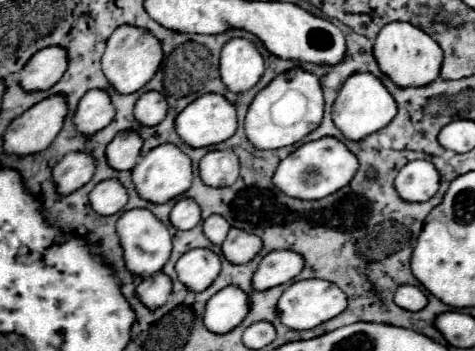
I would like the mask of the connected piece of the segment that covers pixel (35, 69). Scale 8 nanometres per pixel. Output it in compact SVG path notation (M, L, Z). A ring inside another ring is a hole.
M46 47L38 51L26 63L26 67L18 71L18 83L28 93L46 91L54 83L58 83L64 71L66 71L66 51L62 51L62 47Z

